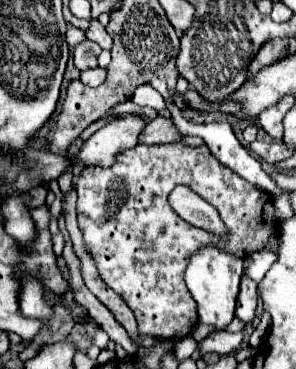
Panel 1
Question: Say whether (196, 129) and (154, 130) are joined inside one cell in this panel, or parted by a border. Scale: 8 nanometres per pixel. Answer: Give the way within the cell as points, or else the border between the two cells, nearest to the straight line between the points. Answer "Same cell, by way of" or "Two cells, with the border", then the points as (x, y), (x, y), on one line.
Two cells, with the border (169, 115), (169, 117), (174, 121), (175, 127), (182, 133), (182, 136)

